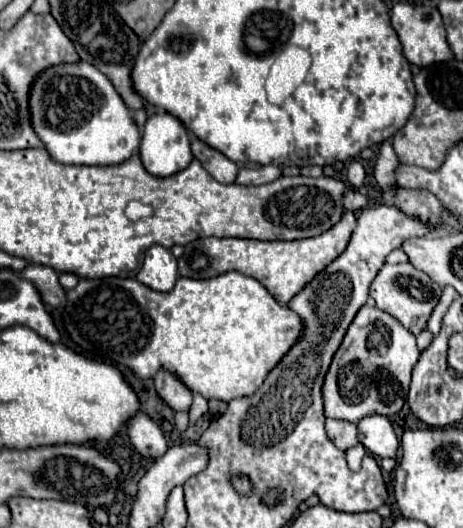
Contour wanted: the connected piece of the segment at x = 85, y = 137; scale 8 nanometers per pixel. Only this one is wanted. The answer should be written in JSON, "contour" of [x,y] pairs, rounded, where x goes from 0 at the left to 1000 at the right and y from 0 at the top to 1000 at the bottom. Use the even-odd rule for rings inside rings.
{"contour":[[[181,114],[108,125],[73,148],[65,170],[65,235],[108,299],[130,311],[259,311],[302,277],[302,250],[281,223],[281,208],[251,182],[242,155]]]}

